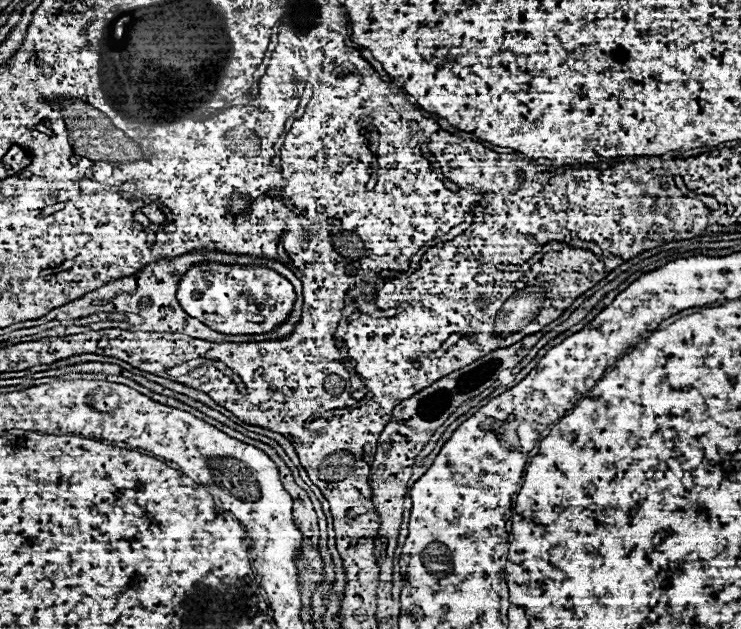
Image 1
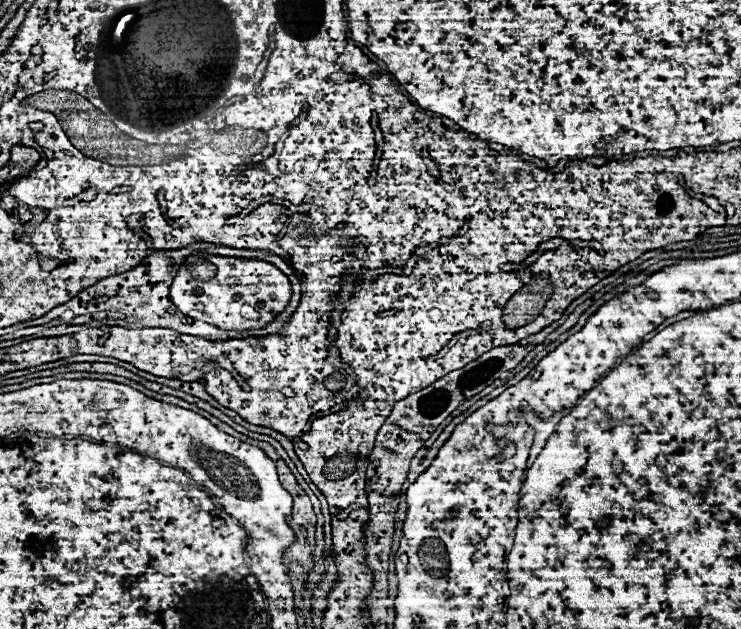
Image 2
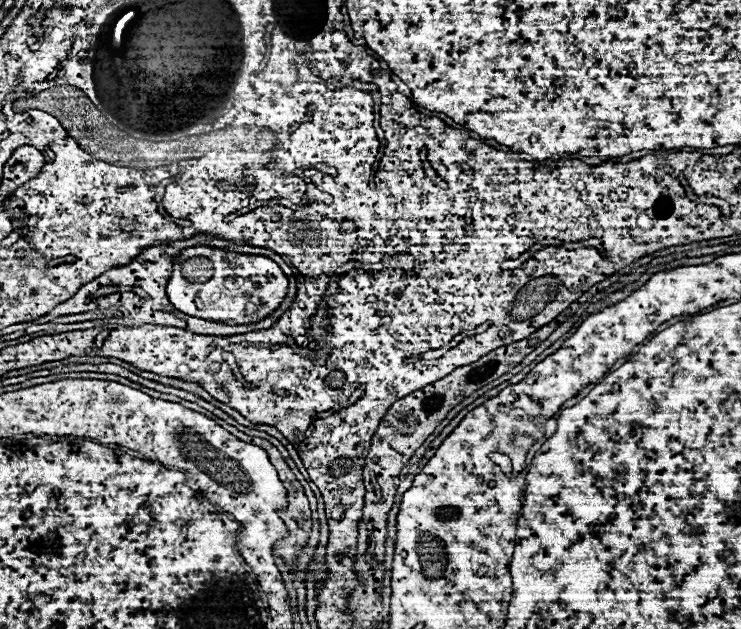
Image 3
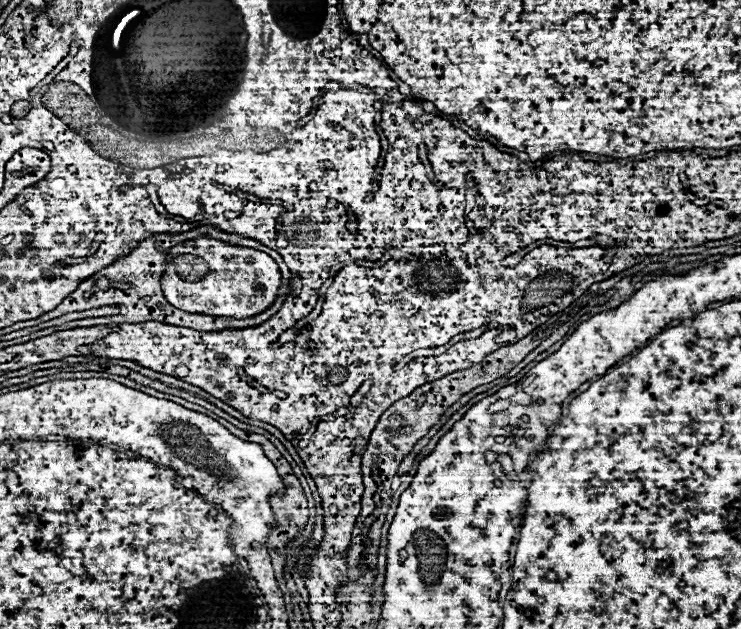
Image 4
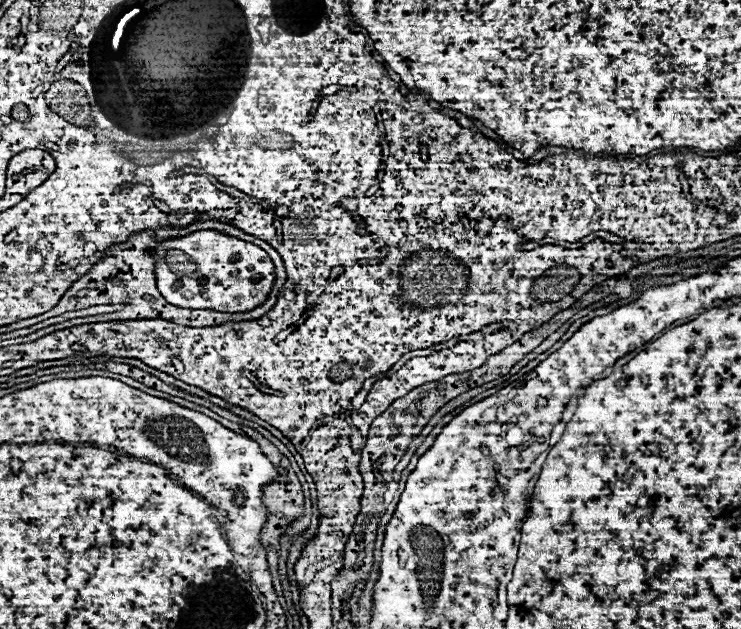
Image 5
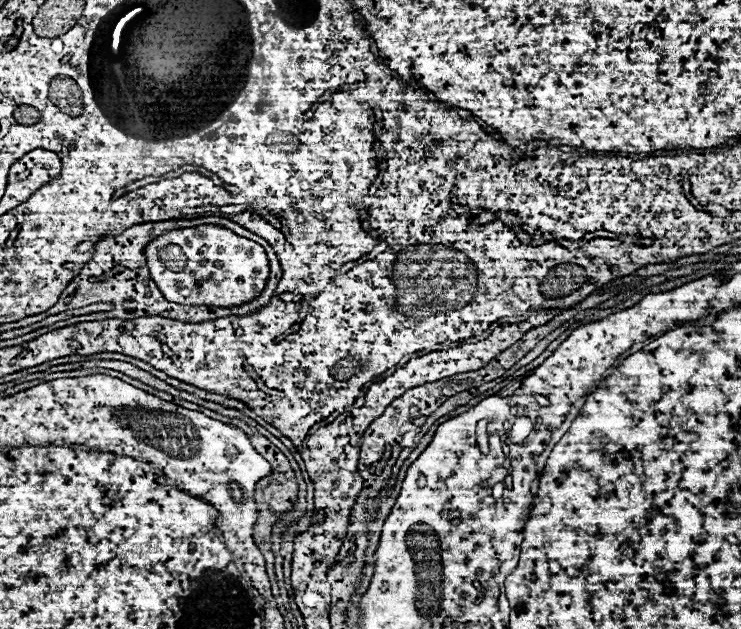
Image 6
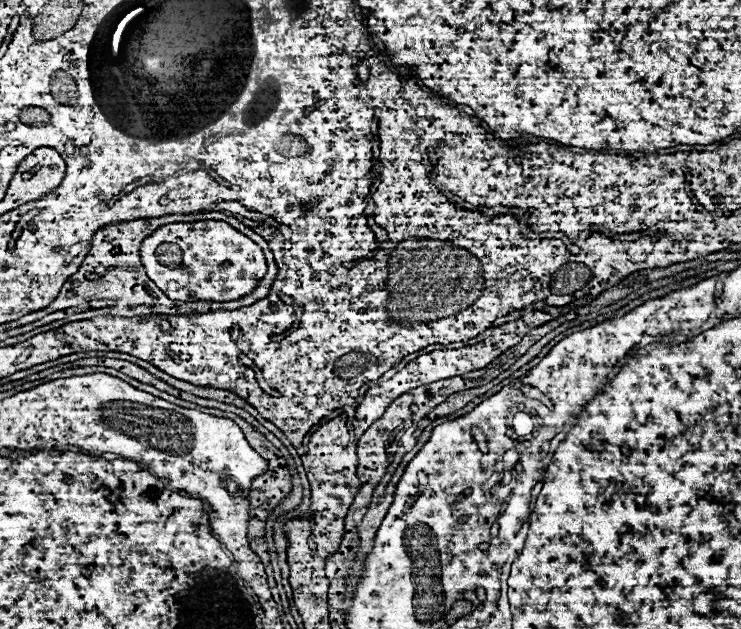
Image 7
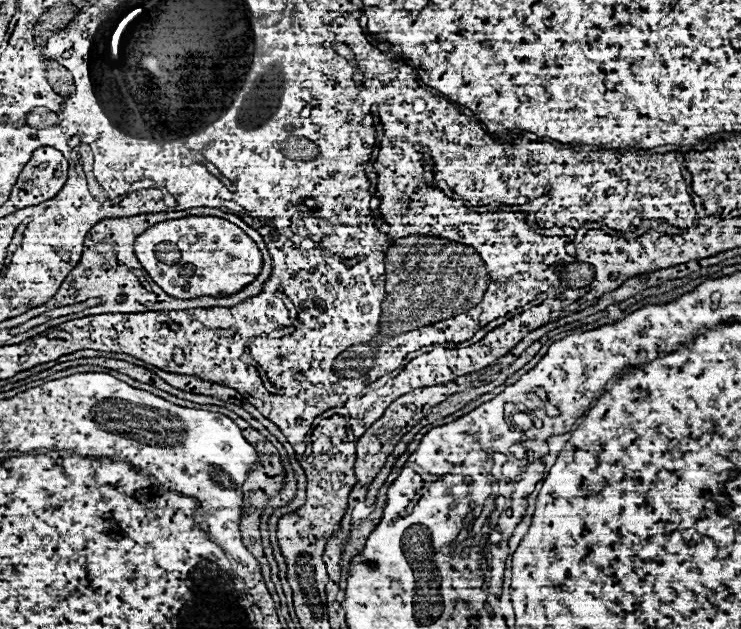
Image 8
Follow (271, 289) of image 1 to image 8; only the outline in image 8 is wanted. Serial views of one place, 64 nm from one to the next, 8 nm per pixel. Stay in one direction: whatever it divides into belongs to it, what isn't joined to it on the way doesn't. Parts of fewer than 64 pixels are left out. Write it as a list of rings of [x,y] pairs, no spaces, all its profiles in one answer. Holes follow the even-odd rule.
[[[190,216],[156,224],[140,236],[134,244],[136,256],[148,276],[172,298],[198,298],[198,296],[232,296],[252,284],[262,270],[262,254],[254,240],[250,240],[238,226],[214,216]],[[160,242],[178,244],[182,258],[174,266],[156,260],[154,246]]]

